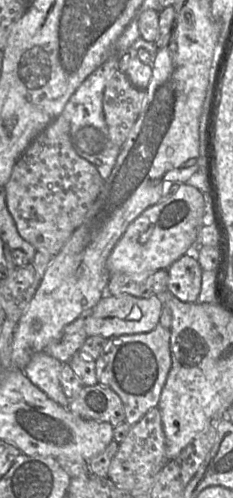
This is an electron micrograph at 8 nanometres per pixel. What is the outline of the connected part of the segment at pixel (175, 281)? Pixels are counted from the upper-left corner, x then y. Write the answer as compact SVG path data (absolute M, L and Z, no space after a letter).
M187 254L168 269L167 291L182 302L195 303L201 291L202 273L197 259Z

